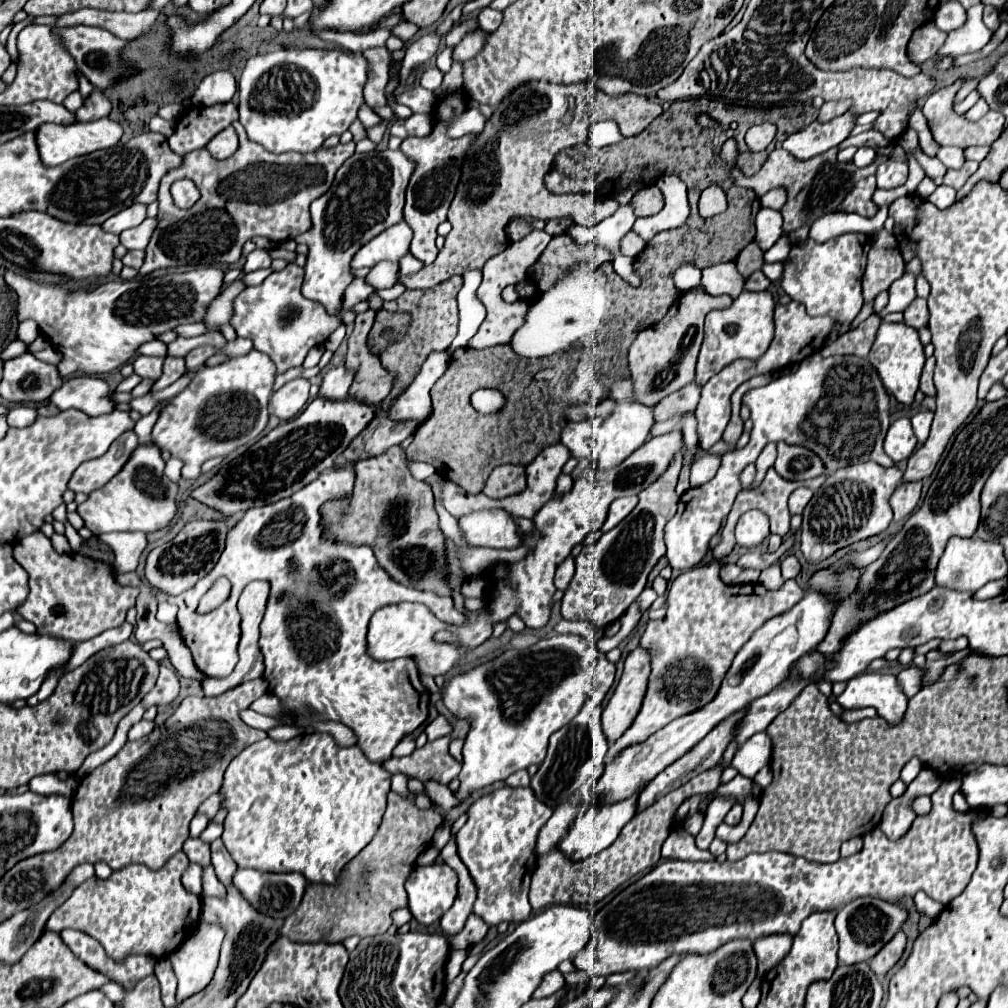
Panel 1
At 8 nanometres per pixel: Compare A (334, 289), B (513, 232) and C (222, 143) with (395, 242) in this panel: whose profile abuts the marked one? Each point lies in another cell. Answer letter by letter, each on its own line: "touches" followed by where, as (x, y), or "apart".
A: touches (370, 240)
B: apart
C: apart

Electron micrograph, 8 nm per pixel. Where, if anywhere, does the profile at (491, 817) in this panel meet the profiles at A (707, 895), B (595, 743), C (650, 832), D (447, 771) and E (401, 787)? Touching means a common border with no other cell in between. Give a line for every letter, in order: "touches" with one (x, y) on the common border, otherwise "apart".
A: apart
B: touches (538, 798)
C: touches (529, 885)
D: apart
E: apart

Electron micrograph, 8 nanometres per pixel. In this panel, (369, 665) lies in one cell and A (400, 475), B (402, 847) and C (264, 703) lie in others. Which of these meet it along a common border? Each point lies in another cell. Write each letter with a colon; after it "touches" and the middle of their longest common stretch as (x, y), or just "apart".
A: touches (368, 545)
B: apart
C: touches (279, 701)

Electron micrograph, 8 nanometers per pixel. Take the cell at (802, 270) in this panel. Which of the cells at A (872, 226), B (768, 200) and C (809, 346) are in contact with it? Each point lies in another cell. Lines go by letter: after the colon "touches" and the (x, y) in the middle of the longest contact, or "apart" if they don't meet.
A: touches (836, 236)
B: apart
C: touches (812, 315)

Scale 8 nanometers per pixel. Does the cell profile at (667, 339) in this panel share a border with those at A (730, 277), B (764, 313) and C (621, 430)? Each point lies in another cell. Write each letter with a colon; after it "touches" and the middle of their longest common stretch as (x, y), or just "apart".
A: touches (716, 295)
B: touches (703, 336)
C: touches (635, 398)

